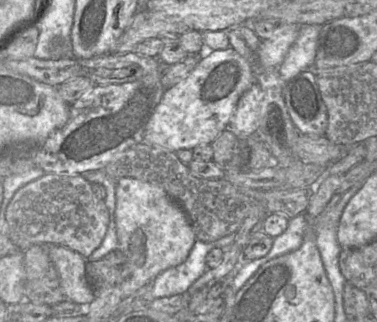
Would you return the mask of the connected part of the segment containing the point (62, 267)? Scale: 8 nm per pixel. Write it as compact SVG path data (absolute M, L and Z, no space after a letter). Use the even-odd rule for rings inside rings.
M43 244L59 275L65 298L77 304L89 304L95 297L86 276L86 259L79 253L57 244Z

